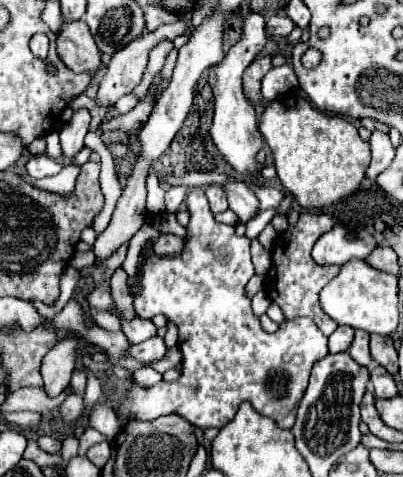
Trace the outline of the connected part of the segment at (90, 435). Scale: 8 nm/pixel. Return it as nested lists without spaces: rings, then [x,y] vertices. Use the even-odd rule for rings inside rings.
[[[87,428],[87,430],[83,432],[83,436],[79,438],[79,456],[85,456],[85,452],[87,452],[93,444],[103,442],[103,440],[105,440],[103,434],[99,434],[99,432],[93,430],[93,428]]]

